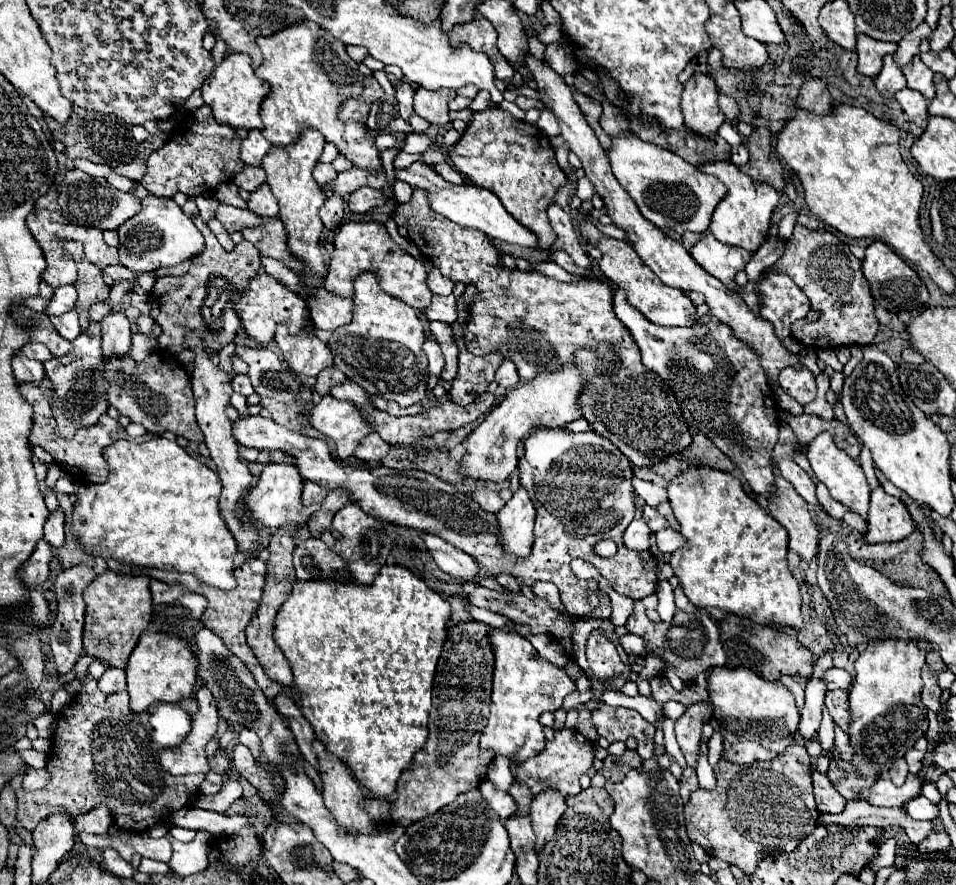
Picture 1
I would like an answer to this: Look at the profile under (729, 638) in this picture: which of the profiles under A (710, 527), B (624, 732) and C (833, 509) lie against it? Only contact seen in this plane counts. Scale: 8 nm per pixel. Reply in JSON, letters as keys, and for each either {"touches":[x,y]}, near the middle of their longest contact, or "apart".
{"A":{"touches":[748,620]},"B":"apart","C":"apart"}

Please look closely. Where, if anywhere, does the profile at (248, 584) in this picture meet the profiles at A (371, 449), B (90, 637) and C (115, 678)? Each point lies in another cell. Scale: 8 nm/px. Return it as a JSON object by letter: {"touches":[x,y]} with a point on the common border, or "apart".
{"A":"apart","B":{"touches":[143,574]},"C":"apart"}

